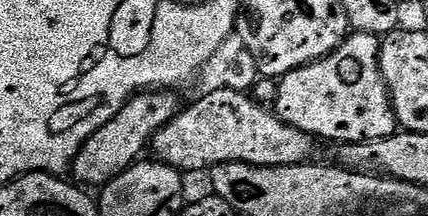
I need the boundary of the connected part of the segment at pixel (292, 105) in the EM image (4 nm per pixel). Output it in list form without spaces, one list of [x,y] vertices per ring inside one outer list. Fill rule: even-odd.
[[[349,33],[334,52],[279,79],[274,112],[283,122],[328,142],[373,142],[397,133],[398,123],[380,72],[380,38]]]

